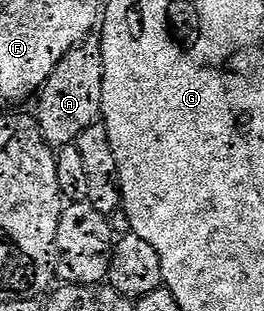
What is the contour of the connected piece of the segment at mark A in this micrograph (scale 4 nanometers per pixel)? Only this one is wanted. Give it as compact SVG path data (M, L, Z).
M86 39L76 45L58 63L44 89L40 90L41 102L37 105L37 125L45 136L42 137L44 144L50 147L72 146L77 136L87 131L87 127L98 124L103 99L103 83L101 82L103 67L100 63L103 45L100 40L93 40Z

